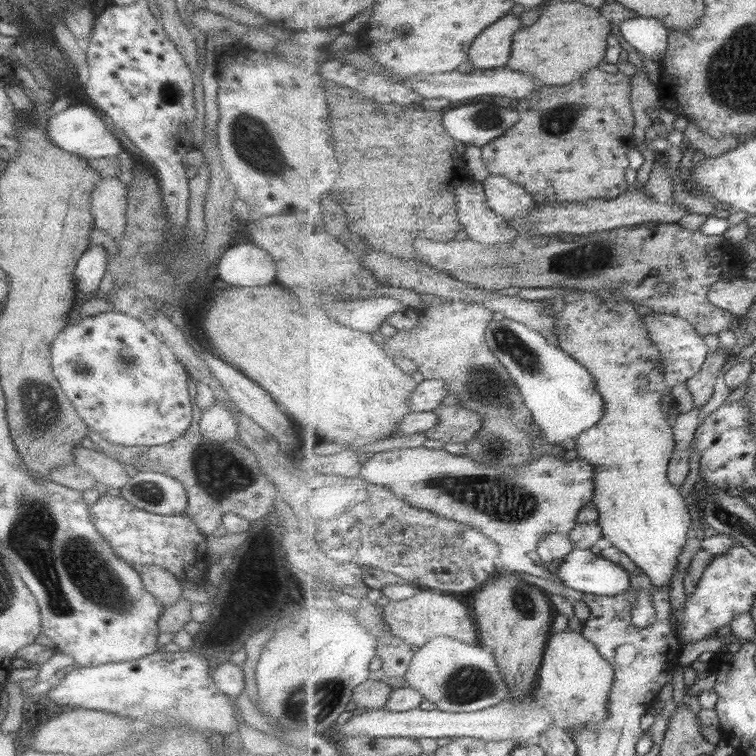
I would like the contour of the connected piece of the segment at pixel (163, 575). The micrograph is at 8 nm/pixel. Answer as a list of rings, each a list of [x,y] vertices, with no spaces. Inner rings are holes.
[[[143,566],[138,572],[140,575],[143,587],[147,590],[156,600],[161,602],[164,608],[172,606],[182,594],[182,586],[169,572],[166,572],[159,566]]]

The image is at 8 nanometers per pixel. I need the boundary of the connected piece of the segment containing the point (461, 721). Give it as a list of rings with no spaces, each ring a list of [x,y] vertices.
[[[570,629],[552,634],[546,649],[539,680],[531,702],[515,702],[506,699],[496,706],[476,712],[444,712],[441,710],[367,710],[359,716],[346,716],[327,735],[337,742],[349,736],[373,736],[373,738],[454,738],[481,739],[485,742],[513,741],[515,747],[536,743],[549,726],[561,726],[572,736],[575,728],[587,725],[601,725],[610,718],[609,694],[615,682],[615,667],[605,659],[582,632],[576,634]]]

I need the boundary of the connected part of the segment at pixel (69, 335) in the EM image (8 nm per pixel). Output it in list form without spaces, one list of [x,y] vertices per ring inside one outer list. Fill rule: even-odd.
[[[111,310],[64,326],[53,339],[51,371],[79,418],[105,440],[121,446],[157,446],[175,440],[187,430],[193,405],[187,393],[188,373],[173,352],[133,315]]]

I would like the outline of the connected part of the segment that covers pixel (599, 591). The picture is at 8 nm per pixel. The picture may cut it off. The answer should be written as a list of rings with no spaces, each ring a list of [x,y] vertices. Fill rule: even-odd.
[[[605,558],[593,562],[565,562],[559,568],[562,583],[586,595],[615,597],[631,588],[630,572]]]

